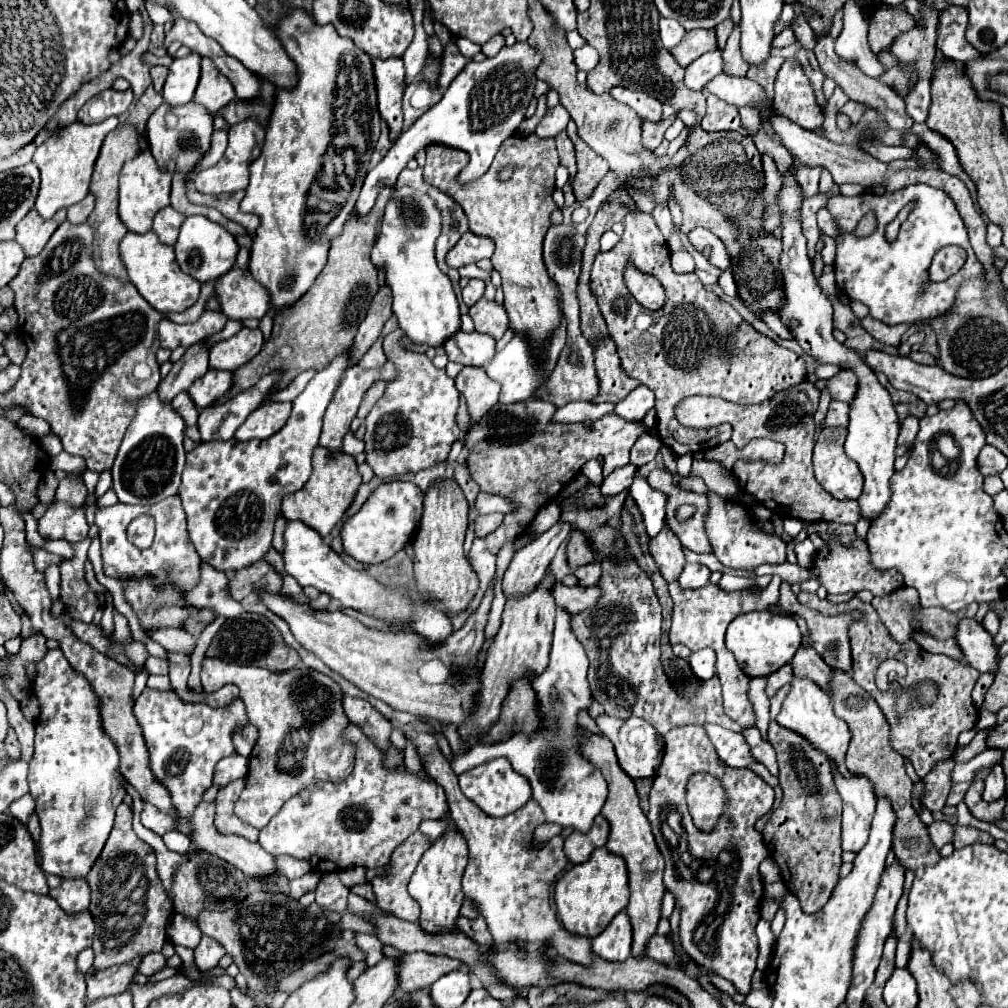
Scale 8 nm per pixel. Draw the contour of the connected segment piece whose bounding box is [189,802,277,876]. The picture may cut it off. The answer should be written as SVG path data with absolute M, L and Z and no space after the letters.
M201 802L191 818L189 818L189 826L191 826L191 842L201 848L201 850L207 850L215 856L219 856L221 860L227 860L229 864L235 864L239 870L243 870L245 876L267 876L267 872L277 872L277 866L273 862L273 856L269 852L265 852L259 844L255 842L249 842L245 840L243 836L237 836L237 834L221 834L215 824L213 824L213 814L215 814L215 802Z

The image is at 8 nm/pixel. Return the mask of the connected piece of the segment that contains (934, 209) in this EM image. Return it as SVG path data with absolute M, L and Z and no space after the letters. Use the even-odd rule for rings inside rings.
M915 184L909 188L901 188L895 192L885 192L881 196L865 192L853 198L847 198L843 194L829 196L827 210L833 216L839 236L835 236L837 244L837 256L835 256L835 280L837 288L847 294L851 300L863 302L869 308L869 314L889 326L895 324L915 324L923 320L939 318L947 312L951 312L955 294L959 286L965 280L981 278L985 276L983 264L977 260L969 240L967 240L967 228L963 224L963 218L951 200L951 196L939 188L931 188L927 184ZM917 200L915 210L909 214L909 218L901 224L899 236L895 242L889 242L885 238L885 228L889 222L895 220L899 210L911 202ZM873 210L877 214L877 230L867 238L857 238L853 230L857 228L859 220ZM943 246L961 246L967 252L965 266L951 276L945 282L931 282L929 280L929 266L933 256Z

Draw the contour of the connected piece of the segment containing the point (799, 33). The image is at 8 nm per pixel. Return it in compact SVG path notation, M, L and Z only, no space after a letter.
M801 16L795 20L793 32L795 32L795 36L797 36L797 40L799 40L799 44L803 48L807 48L807 50L813 50L815 48L815 40L817 40L815 38L815 32L811 30L811 26Z

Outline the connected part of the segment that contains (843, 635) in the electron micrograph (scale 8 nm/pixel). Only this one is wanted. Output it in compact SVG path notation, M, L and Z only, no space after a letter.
M787 582L781 584L779 604L785 612L797 614L805 618L809 626L809 644L823 656L823 660L831 668L839 668L849 672L851 668L851 650L847 626L859 618L859 614L843 614L843 616L821 616L817 610L803 606L797 596L791 592Z

